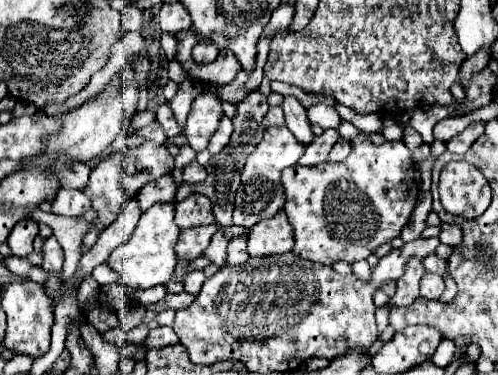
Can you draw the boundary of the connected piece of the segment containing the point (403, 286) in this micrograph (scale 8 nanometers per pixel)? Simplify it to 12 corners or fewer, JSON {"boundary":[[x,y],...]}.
{"boundary":[[412,258],[396,280],[390,306],[410,306],[420,296],[422,260]]}

